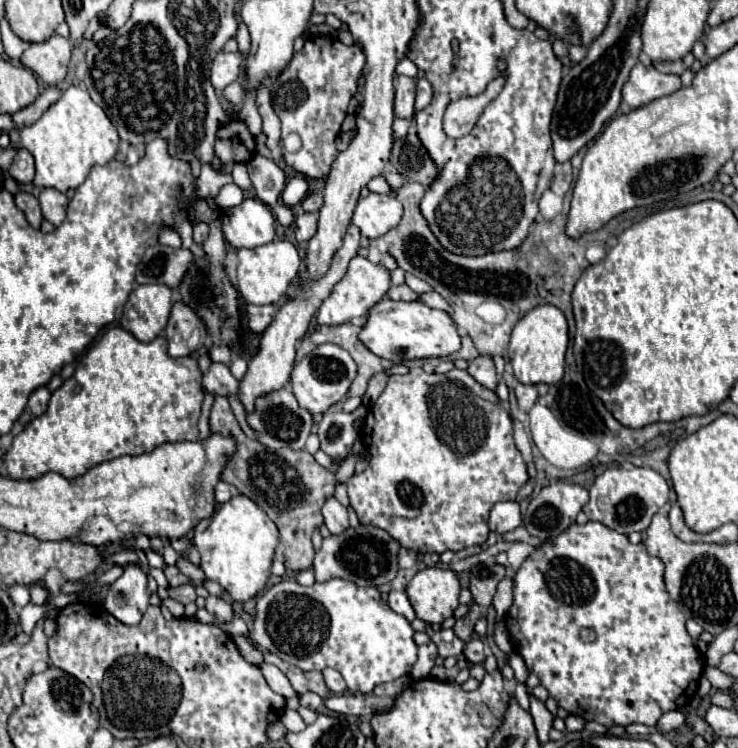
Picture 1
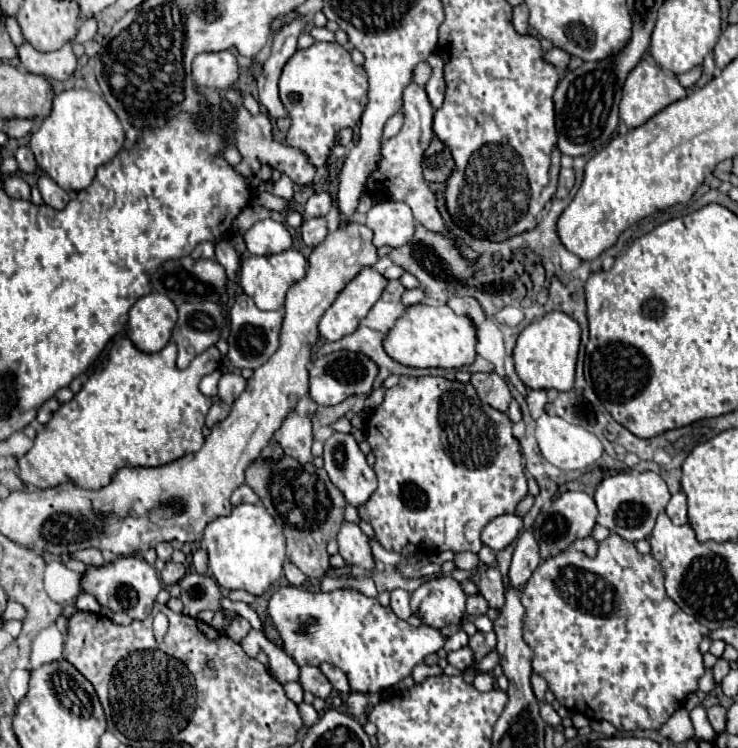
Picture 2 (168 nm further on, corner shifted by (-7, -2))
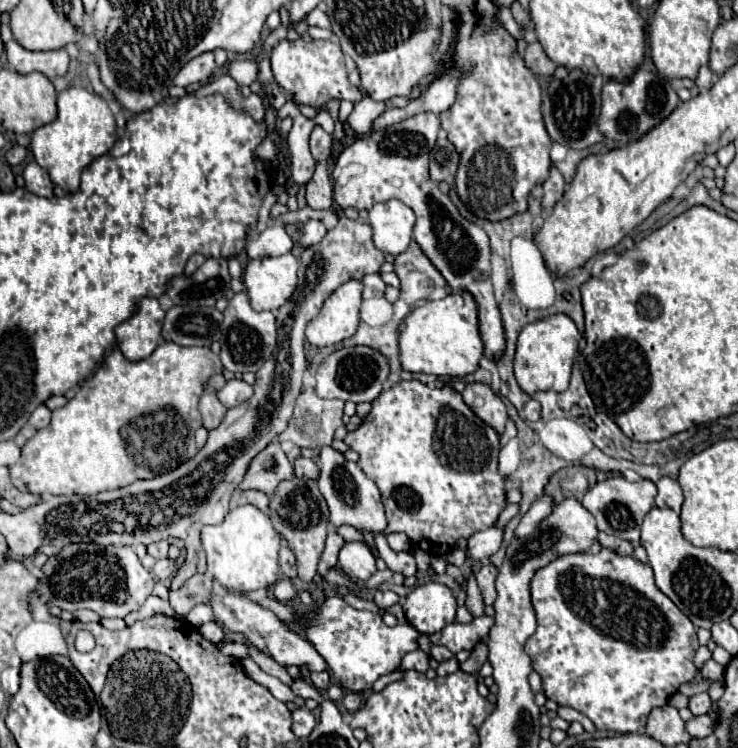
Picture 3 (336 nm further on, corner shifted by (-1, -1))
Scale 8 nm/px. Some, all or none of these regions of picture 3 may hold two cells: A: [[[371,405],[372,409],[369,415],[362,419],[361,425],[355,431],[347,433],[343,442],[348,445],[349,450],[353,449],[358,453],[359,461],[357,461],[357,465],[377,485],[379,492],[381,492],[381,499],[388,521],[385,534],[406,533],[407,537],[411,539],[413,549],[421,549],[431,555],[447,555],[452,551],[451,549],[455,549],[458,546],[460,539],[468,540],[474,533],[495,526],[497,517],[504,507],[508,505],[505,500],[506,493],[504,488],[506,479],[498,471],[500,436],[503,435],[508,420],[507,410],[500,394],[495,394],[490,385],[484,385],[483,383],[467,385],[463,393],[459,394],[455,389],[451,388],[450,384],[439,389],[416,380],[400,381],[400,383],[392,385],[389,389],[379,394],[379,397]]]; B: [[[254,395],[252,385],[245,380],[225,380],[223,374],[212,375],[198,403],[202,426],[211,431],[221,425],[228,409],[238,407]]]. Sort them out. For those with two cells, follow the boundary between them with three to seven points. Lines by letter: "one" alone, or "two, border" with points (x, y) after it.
A: two, border (462, 394), (461, 398), (466, 406), (499, 436)
B: two, border (226, 381), (216, 393), (216, 396), (227, 409)

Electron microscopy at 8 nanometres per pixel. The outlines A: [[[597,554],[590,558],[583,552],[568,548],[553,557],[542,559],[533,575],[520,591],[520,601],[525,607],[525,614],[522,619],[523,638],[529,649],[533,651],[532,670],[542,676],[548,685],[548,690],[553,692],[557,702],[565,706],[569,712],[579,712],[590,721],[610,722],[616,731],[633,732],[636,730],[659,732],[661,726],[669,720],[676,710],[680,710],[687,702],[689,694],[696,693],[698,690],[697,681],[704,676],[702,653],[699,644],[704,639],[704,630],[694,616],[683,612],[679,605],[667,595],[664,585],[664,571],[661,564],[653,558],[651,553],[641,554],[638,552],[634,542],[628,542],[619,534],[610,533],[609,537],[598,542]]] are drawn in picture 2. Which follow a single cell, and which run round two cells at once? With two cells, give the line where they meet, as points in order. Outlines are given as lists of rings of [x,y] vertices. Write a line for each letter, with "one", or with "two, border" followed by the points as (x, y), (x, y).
A: one

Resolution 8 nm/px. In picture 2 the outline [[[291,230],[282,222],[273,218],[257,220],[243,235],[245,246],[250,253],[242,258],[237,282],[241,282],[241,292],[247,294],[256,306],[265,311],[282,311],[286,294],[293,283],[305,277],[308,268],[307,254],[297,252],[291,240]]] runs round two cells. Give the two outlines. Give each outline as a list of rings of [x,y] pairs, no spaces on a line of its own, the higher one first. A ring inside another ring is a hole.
[[[273,218],[257,220],[243,235],[245,246],[250,255],[264,256],[279,254],[292,249],[291,230],[282,222]]]
[[[297,247],[281,251],[279,254],[264,256],[249,255],[242,258],[237,282],[241,282],[241,292],[247,294],[255,302],[256,306],[265,311],[282,311],[286,300],[286,294],[293,283],[305,277],[308,268],[307,254],[297,252]]]

